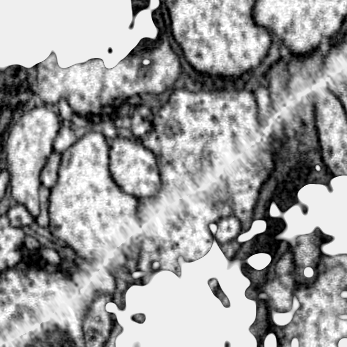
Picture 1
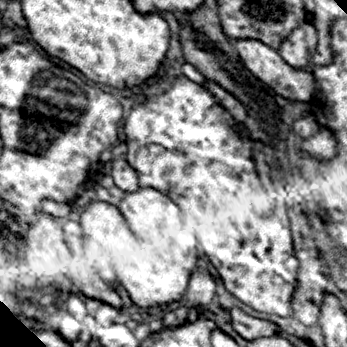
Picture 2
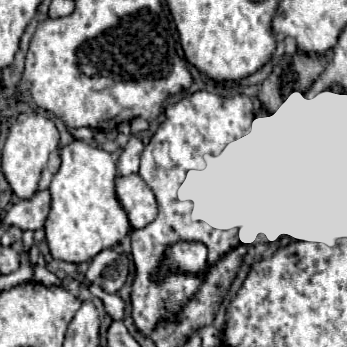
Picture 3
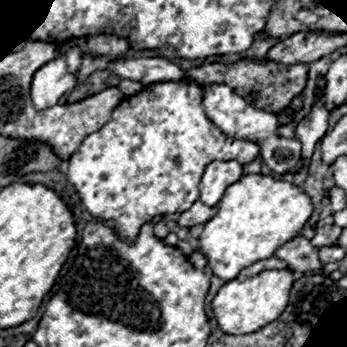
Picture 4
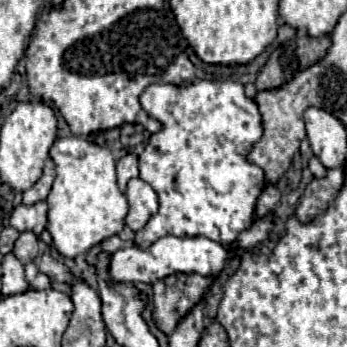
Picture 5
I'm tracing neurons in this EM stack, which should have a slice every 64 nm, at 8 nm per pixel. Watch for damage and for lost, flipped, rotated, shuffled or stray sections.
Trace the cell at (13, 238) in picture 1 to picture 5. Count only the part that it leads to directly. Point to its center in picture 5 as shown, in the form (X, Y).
(14, 284)

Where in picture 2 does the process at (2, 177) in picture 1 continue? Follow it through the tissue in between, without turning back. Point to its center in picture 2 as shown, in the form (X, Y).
(77, 308)

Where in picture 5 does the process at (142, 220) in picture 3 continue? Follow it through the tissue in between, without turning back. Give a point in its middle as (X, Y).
(144, 202)

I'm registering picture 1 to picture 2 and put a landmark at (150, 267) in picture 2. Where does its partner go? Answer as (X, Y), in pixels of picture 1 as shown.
(82, 211)

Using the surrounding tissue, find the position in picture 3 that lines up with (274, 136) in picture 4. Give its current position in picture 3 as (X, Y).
(135, 274)

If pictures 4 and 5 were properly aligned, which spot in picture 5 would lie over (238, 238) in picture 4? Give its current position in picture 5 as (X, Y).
(83, 179)

